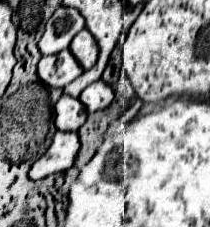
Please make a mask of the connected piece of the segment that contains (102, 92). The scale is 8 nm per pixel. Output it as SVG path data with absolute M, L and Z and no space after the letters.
M98 80L98 82L94 82L94 84L90 84L90 86L84 88L84 92L80 94L80 100L84 102L84 106L86 106L88 112L104 110L106 106L112 104L114 90L104 80Z

